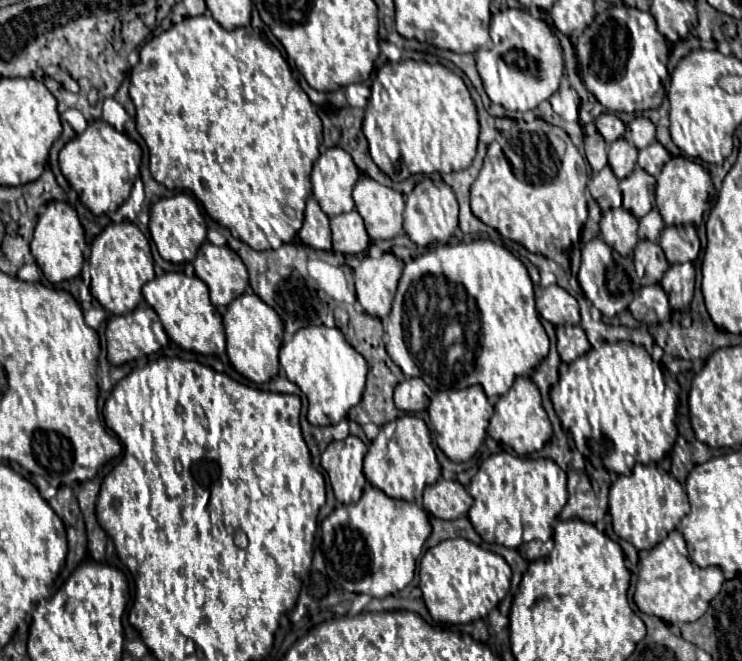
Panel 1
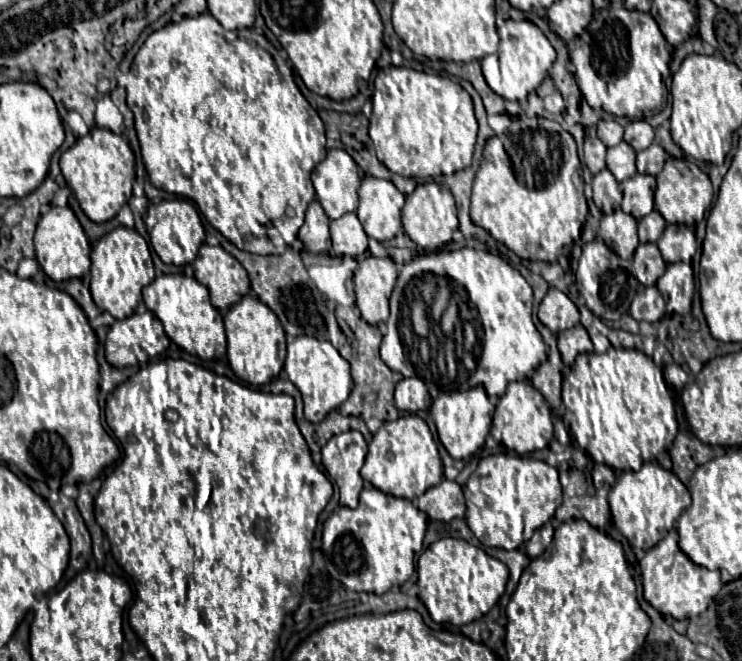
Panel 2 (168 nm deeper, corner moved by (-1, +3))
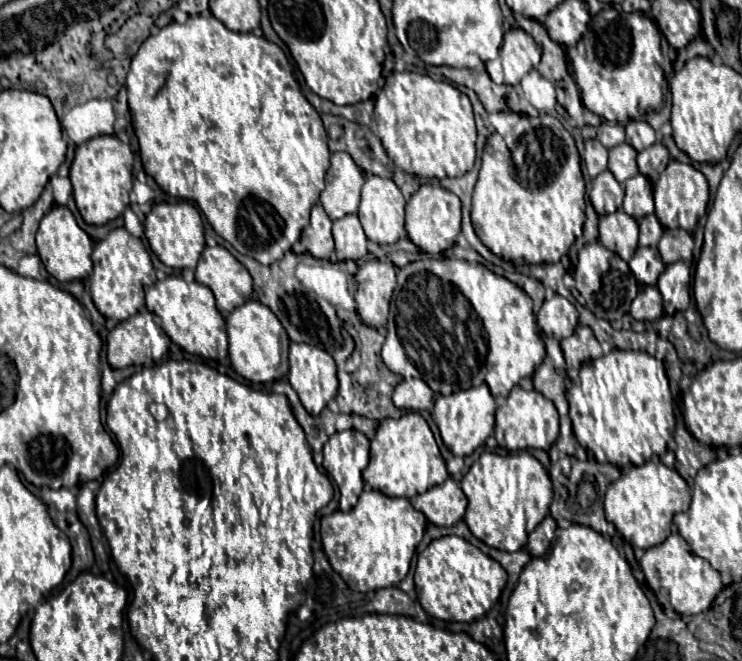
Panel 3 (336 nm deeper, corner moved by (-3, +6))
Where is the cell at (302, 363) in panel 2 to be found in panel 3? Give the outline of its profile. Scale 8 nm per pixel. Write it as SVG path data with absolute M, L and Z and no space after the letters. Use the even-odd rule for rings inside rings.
M290 343L288 379L310 415L318 415L338 391L334 359L306 343Z

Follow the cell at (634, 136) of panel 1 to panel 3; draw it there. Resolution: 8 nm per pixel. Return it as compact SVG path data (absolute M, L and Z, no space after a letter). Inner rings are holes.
M630 121L626 125L626 143L630 143L636 151L650 147L656 141L654 129L646 121Z

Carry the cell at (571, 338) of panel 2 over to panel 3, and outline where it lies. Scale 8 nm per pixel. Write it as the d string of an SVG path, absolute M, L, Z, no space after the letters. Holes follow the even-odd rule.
M578 325L576 331L574 331L574 335L562 339L560 347L564 351L566 365L570 369L578 369L588 359L598 359L602 355L602 347L596 341L592 329L584 327L584 325Z

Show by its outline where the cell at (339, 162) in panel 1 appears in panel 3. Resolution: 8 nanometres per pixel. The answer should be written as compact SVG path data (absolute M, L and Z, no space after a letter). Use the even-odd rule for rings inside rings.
M334 153L330 157L326 189L320 193L320 203L332 221L358 211L362 183L364 175L348 153Z

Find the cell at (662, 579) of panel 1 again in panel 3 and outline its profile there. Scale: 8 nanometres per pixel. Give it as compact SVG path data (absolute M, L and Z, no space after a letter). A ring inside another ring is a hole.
M672 533L664 543L646 549L640 559L640 567L646 575L646 583L656 593L658 601L662 605L670 605L678 615L696 615L706 611L722 589L720 573L712 569L706 559L694 555L688 543L678 533Z

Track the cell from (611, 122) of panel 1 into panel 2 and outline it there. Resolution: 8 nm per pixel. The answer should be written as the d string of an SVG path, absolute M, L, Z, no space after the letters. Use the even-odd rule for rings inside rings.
M600 120L598 122L598 138L606 142L606 146L616 146L622 142L624 128L616 120Z

